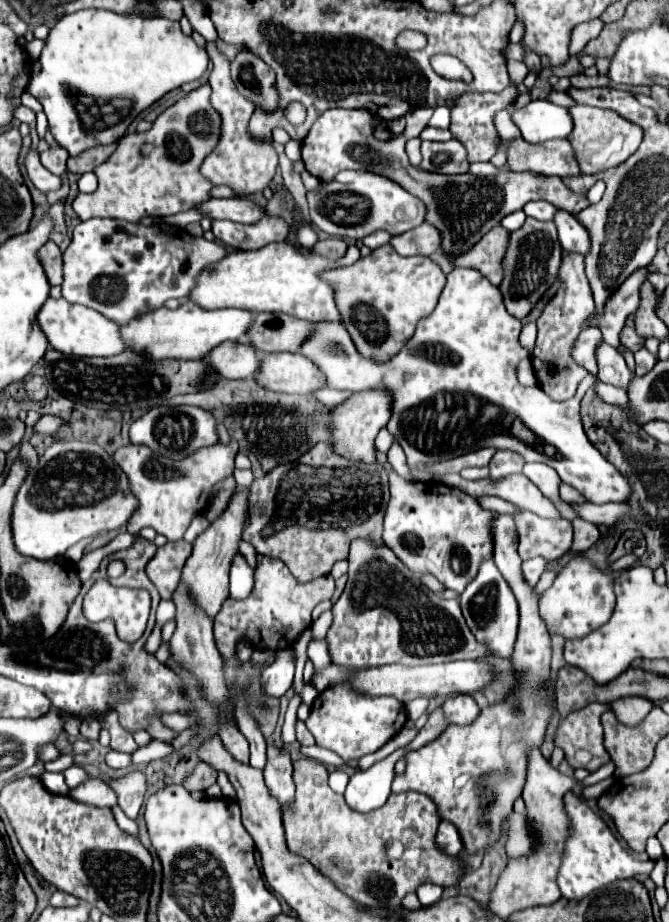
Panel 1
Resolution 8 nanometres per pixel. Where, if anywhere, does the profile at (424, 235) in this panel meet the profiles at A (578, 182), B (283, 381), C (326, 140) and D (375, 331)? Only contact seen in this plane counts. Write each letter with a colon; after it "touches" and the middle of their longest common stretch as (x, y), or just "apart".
A: apart
B: apart
C: touches (438, 229)
D: touches (407, 255)

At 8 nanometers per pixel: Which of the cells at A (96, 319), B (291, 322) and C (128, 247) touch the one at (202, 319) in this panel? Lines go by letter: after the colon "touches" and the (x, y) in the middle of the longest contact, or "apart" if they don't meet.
A: touches (122, 338)
B: touches (249, 327)
C: touches (141, 314)

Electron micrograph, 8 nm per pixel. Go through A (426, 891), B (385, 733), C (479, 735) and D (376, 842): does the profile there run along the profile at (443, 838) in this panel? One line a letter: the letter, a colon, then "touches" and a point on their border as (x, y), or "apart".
A: apart
B: apart
C: touches (456, 829)
D: touches (438, 845)

